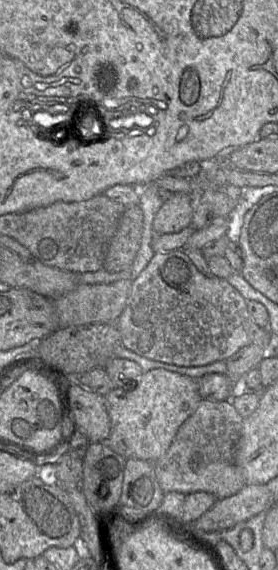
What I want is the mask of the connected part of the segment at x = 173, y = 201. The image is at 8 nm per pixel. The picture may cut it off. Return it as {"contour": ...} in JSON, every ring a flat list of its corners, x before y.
{"contour":[[176,192,163,205,153,220,156,235,179,233,191,225,194,214,193,198,189,193]]}

